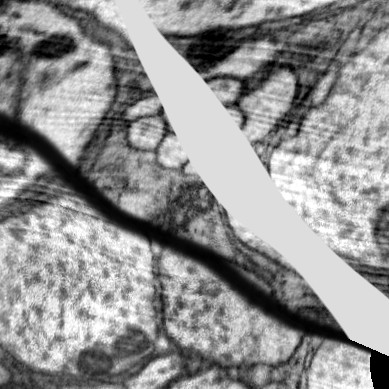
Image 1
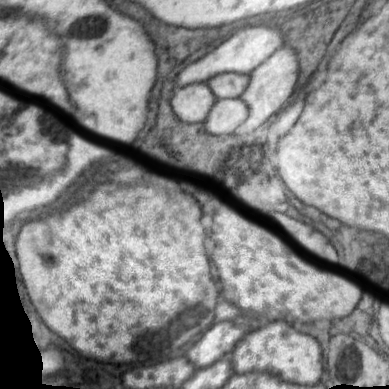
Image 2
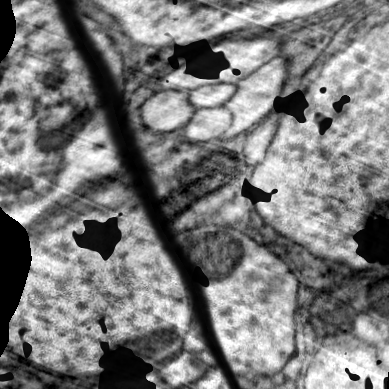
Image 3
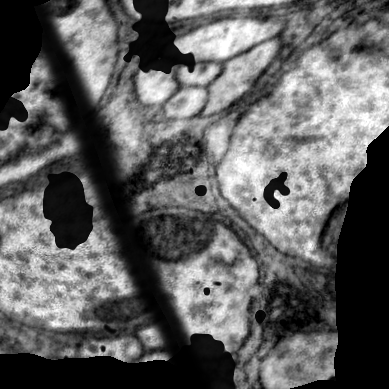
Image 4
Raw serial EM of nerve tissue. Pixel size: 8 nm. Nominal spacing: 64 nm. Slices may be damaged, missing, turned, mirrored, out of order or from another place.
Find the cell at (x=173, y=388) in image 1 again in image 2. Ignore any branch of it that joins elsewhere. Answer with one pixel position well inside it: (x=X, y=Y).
(x=277, y=348)

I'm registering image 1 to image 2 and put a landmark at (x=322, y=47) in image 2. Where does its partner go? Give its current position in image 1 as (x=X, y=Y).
(x=327, y=59)

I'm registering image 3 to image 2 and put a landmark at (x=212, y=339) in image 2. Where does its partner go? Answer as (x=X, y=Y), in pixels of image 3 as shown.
(x=180, y=366)

